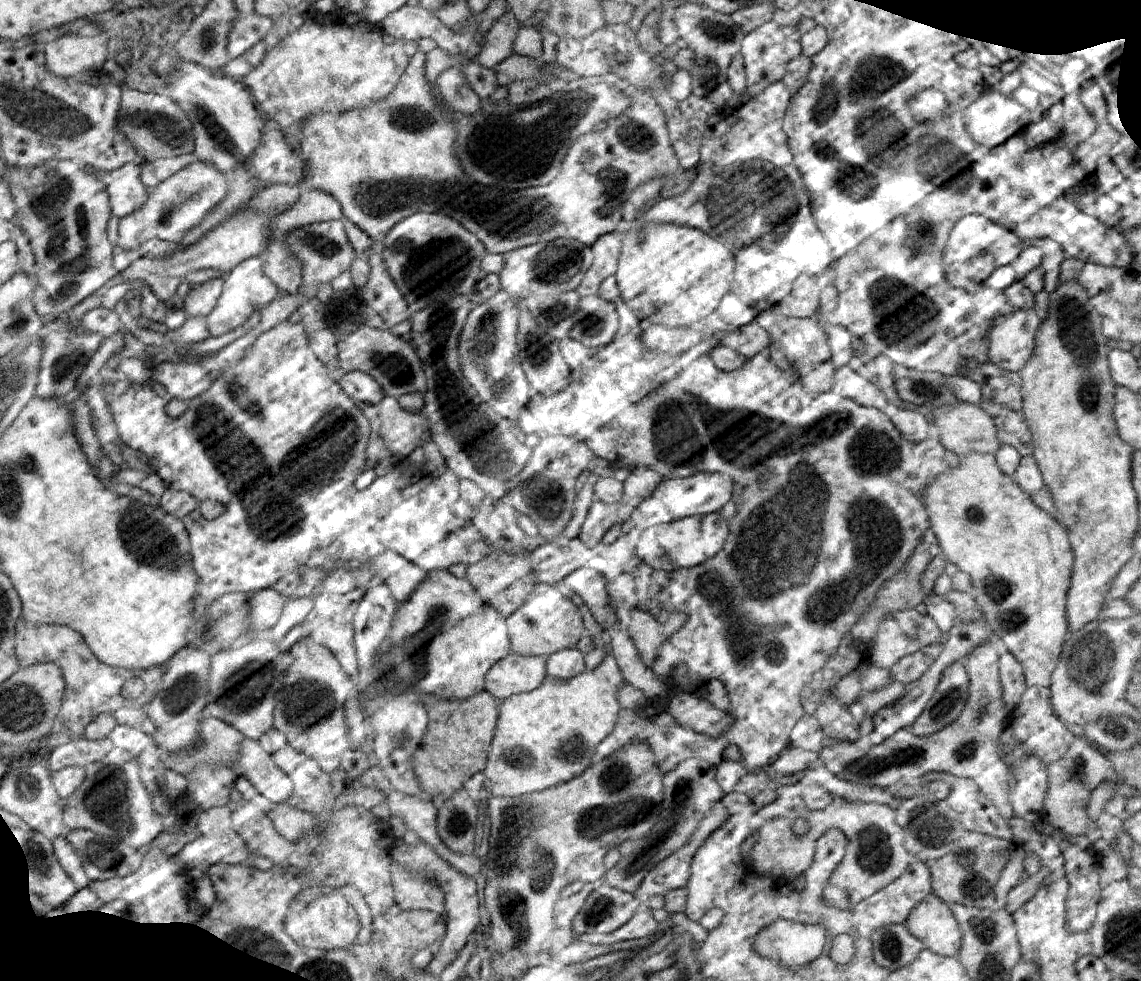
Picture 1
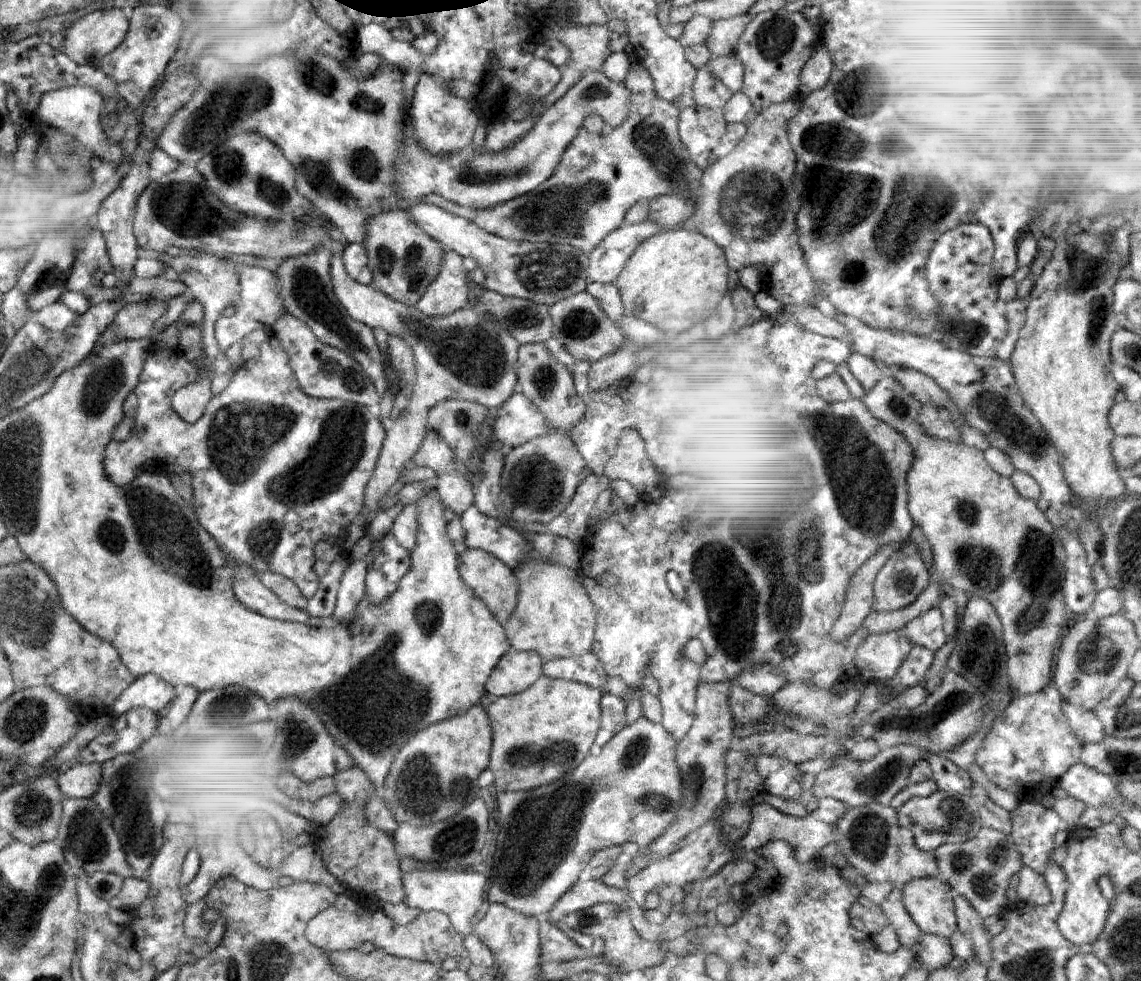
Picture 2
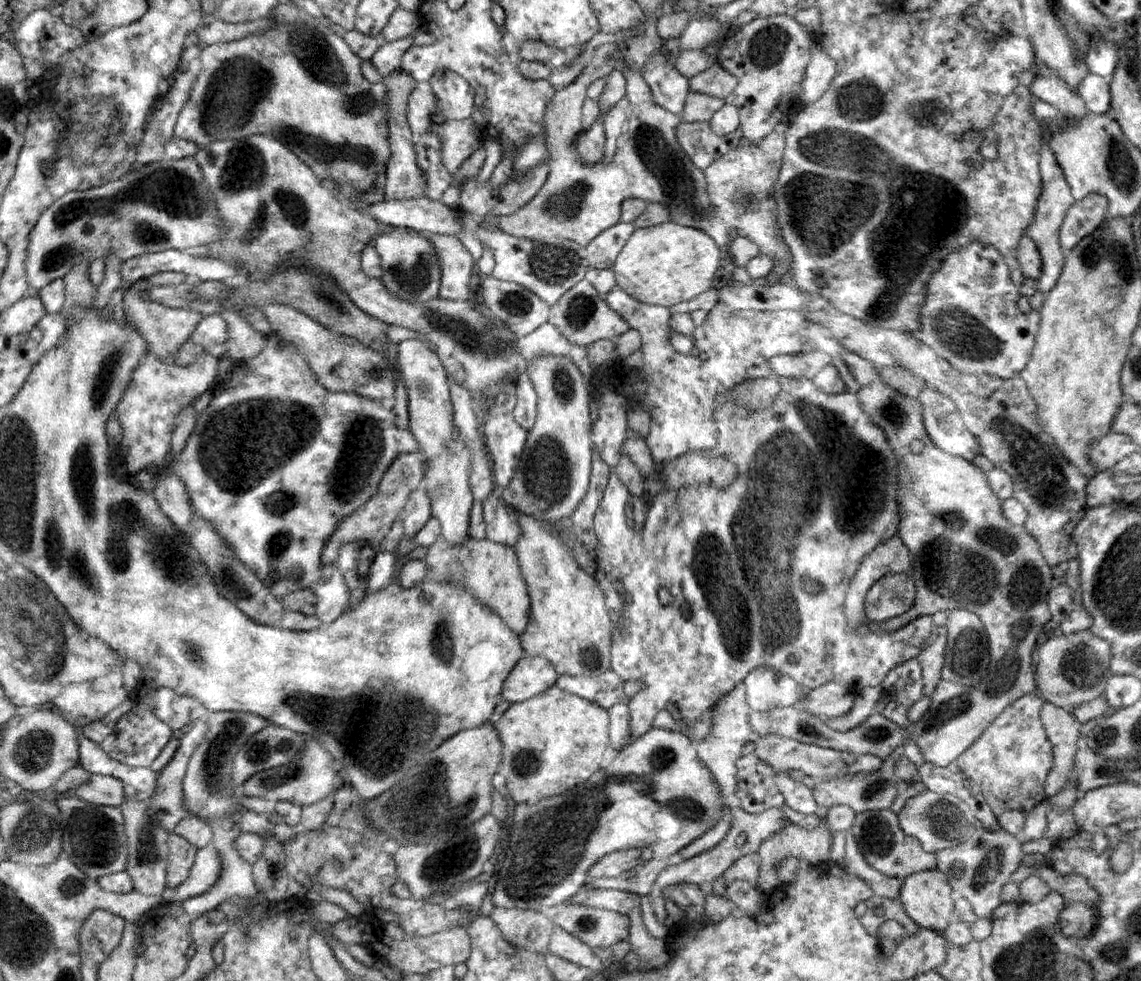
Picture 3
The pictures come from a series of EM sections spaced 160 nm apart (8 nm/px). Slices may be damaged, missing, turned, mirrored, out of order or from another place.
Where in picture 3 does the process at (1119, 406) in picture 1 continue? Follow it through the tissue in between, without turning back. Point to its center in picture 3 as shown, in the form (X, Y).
(1112, 448)

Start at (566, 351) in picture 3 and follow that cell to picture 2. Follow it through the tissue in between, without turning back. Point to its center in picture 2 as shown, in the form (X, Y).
(764, 582)

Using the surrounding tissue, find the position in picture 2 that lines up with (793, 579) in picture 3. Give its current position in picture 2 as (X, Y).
(798, 568)

